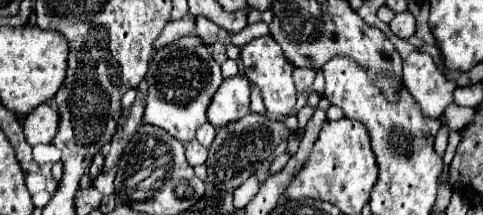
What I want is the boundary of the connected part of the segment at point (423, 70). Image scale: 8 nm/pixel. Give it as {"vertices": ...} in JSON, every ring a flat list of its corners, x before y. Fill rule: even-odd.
{"vertices":[[413,51,403,61,403,85,419,103,421,113,439,119,449,103,453,103,453,81,447,81,427,53]]}

